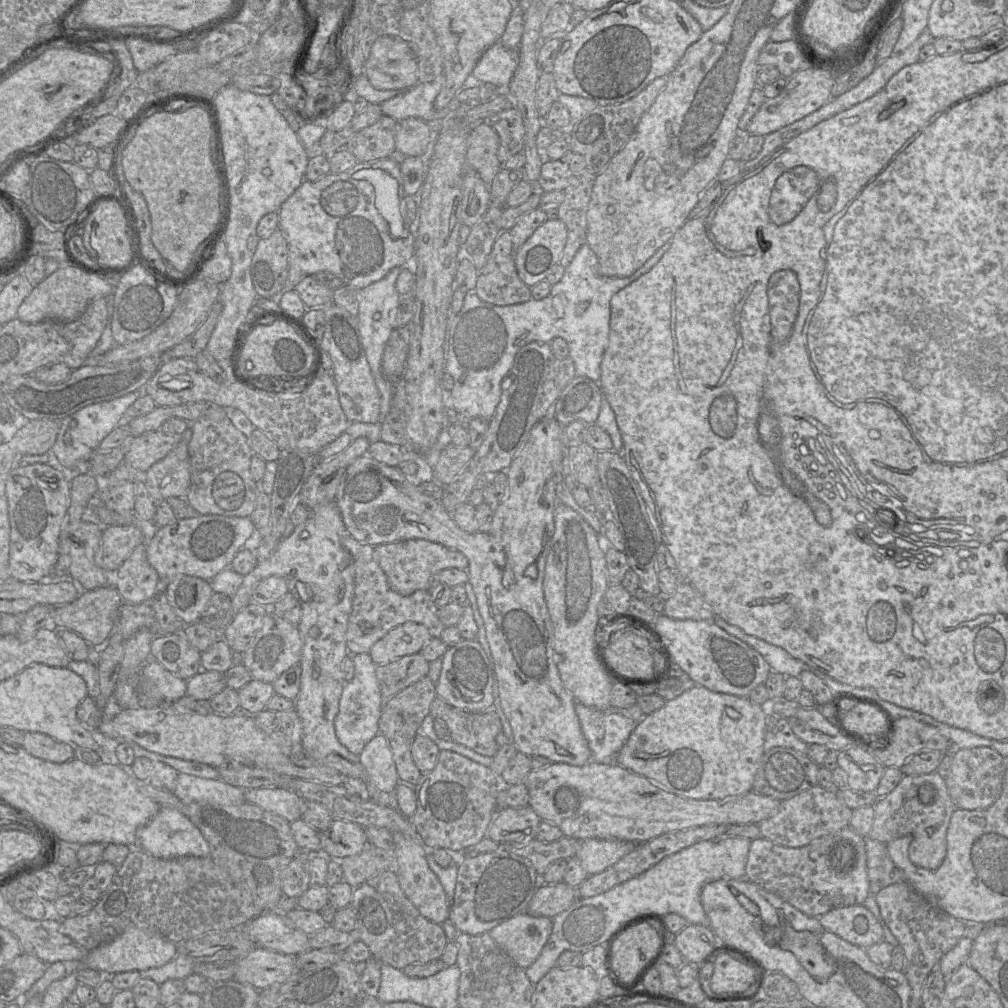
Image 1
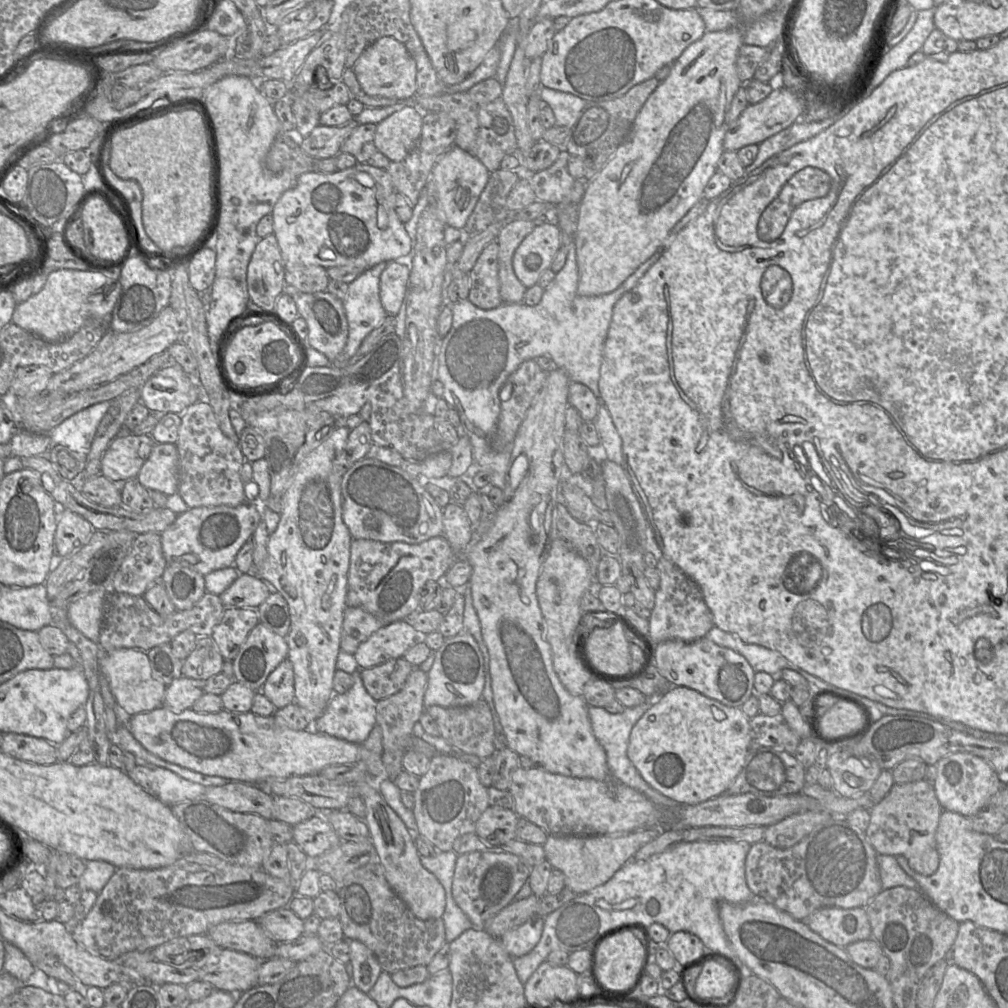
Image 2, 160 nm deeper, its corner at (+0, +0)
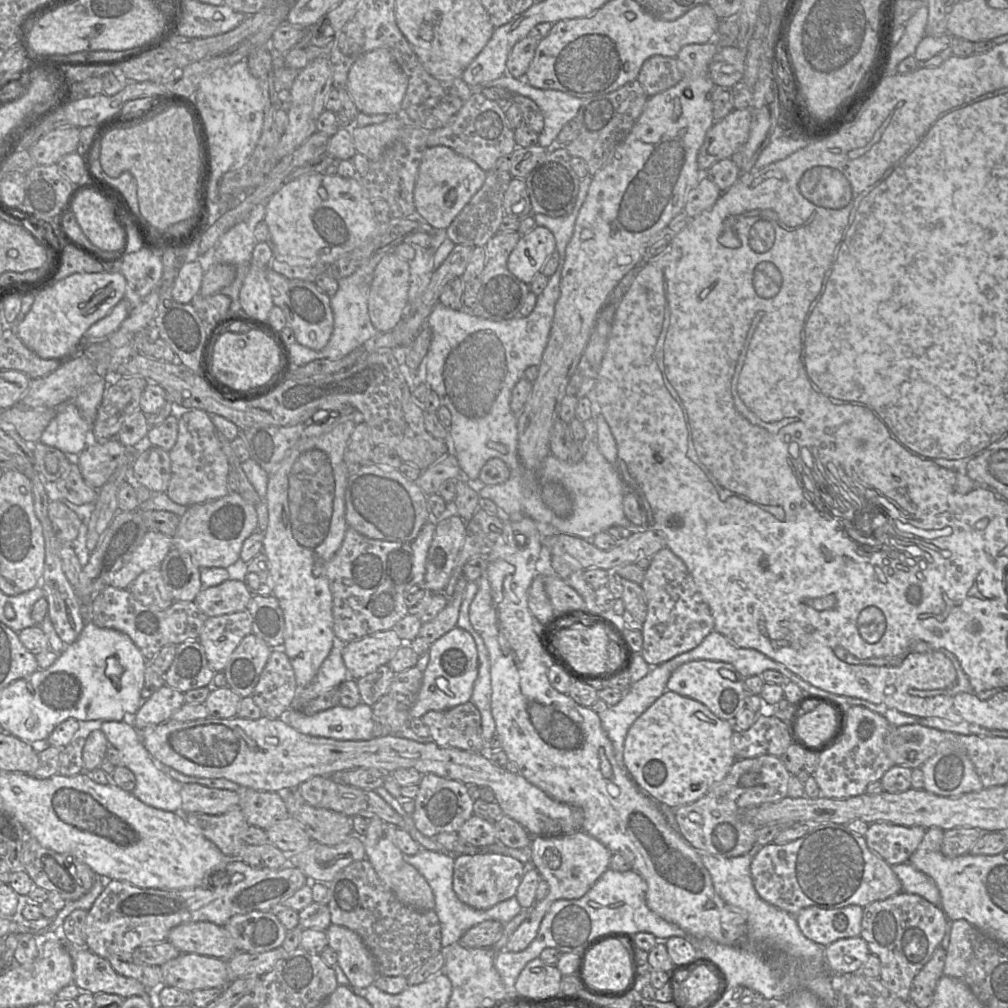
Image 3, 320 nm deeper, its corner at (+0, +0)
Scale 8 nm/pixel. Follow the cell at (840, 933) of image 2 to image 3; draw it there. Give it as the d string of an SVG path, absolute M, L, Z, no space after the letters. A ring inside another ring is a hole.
M848 905L823 909L810 906L801 909L795 917L804 936L825 948L836 940L860 936L863 907Z

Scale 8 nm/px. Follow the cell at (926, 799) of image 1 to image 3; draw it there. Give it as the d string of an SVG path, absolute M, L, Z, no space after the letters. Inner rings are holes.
M876 822L869 825L864 838L868 848L891 866L909 861L926 830L922 826Z

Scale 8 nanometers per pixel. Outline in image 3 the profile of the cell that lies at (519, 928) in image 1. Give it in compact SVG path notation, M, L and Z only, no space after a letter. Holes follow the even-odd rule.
M582 830L561 836L532 837L530 847L531 866L547 881L549 892L544 899L535 902L530 909L530 915L511 935L505 946L505 950L509 952L521 952L531 944L537 936L542 919L555 901L579 899L584 896L609 869L613 855L600 841Z

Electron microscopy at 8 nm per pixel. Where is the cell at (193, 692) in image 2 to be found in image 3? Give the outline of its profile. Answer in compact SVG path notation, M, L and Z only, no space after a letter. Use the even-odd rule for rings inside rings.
M165 685L143 700L132 723L138 731L164 723L184 703L184 693Z

